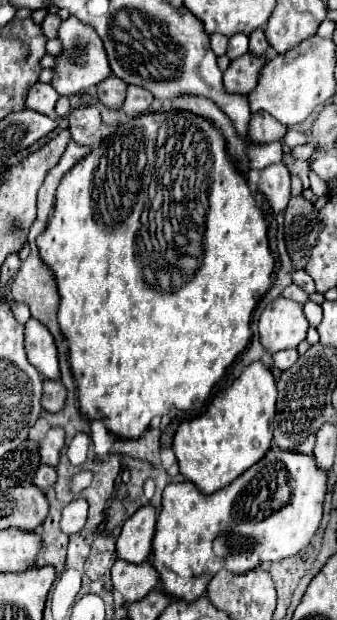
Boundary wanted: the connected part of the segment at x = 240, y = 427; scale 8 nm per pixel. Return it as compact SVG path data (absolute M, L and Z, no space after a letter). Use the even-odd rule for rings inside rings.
M256 360L242 370L242 374L232 382L228 390L210 402L204 414L184 420L178 426L172 448L180 464L180 474L194 482L204 494L222 490L270 450L270 422L274 412L276 380L264 362Z

